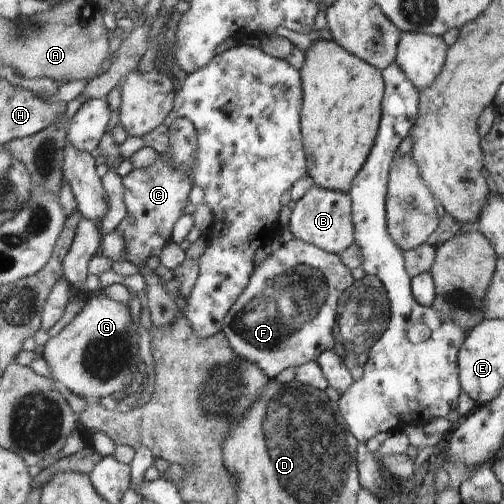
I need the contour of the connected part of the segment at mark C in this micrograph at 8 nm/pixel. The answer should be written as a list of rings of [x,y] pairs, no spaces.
[[[188,118],[181,119],[172,126],[169,136],[173,148],[168,157],[161,156],[151,168],[134,169],[123,178],[129,216],[121,222],[118,230],[128,240],[129,261],[140,269],[152,256],[160,258],[172,242],[174,226],[185,215],[184,210],[190,202],[190,192],[195,184],[191,166],[195,165],[199,152],[199,133],[194,122]]]

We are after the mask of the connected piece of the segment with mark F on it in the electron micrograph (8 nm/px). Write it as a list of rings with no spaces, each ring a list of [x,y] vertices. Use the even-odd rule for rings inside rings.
[[[294,238],[283,243],[270,257],[259,259],[256,271],[252,272],[252,288],[244,292],[228,314],[223,332],[244,360],[256,364],[268,378],[275,378],[287,368],[316,362],[325,351],[335,346],[334,329],[339,300],[353,283],[355,280],[351,271],[342,264],[338,255]]]

